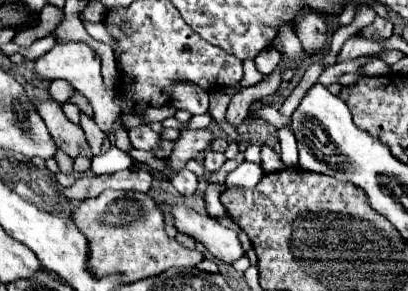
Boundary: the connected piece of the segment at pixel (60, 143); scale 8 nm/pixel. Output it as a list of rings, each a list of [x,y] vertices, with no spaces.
[[[51,101],[39,103],[37,111],[43,117],[43,121],[45,121],[45,125],[47,125],[47,129],[49,129],[49,133],[59,149],[63,149],[69,157],[77,157],[81,153],[93,157],[83,129],[79,125],[71,123],[63,115],[63,111],[57,103],[51,103]]]

